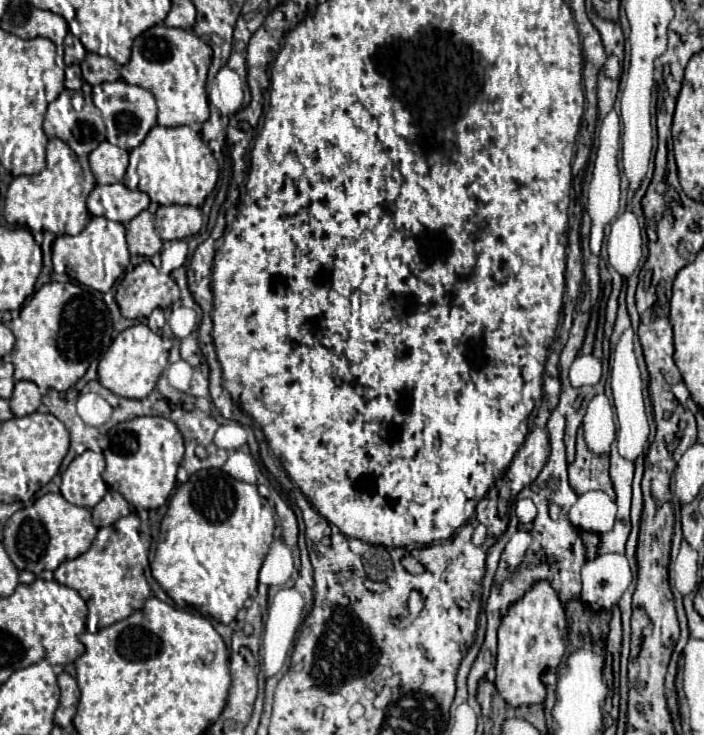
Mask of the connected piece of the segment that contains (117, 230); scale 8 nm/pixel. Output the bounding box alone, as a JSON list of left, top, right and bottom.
[53,216,129,292]

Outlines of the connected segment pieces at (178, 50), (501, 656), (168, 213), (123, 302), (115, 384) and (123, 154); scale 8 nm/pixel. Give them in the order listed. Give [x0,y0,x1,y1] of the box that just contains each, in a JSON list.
[[119,24,213,126],[495,582,567,708],[155,206,201,240],[115,262,179,318],[97,324,167,400],[89,140,129,184]]

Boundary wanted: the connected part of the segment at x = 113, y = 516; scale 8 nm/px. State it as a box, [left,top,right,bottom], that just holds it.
[91,490,131,528]

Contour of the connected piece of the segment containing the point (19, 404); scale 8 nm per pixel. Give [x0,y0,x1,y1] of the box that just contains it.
[9,382,41,416]

